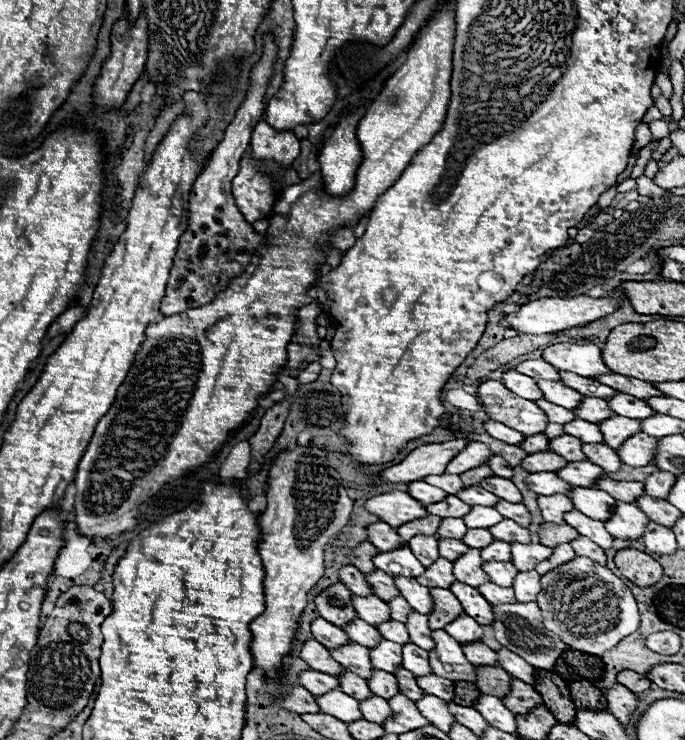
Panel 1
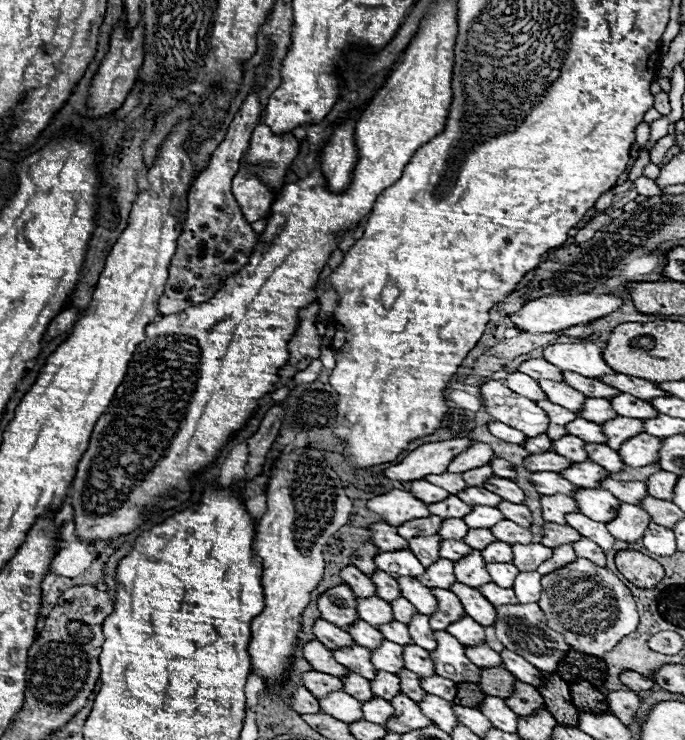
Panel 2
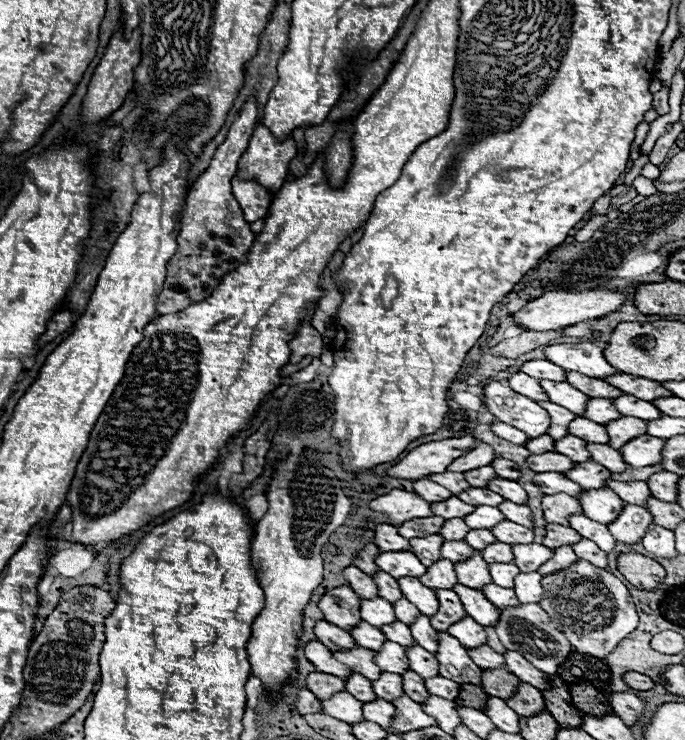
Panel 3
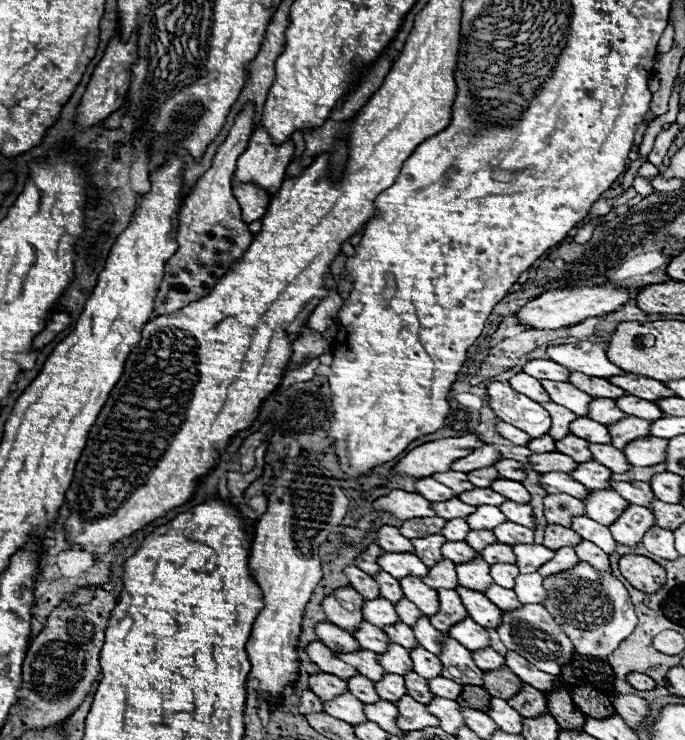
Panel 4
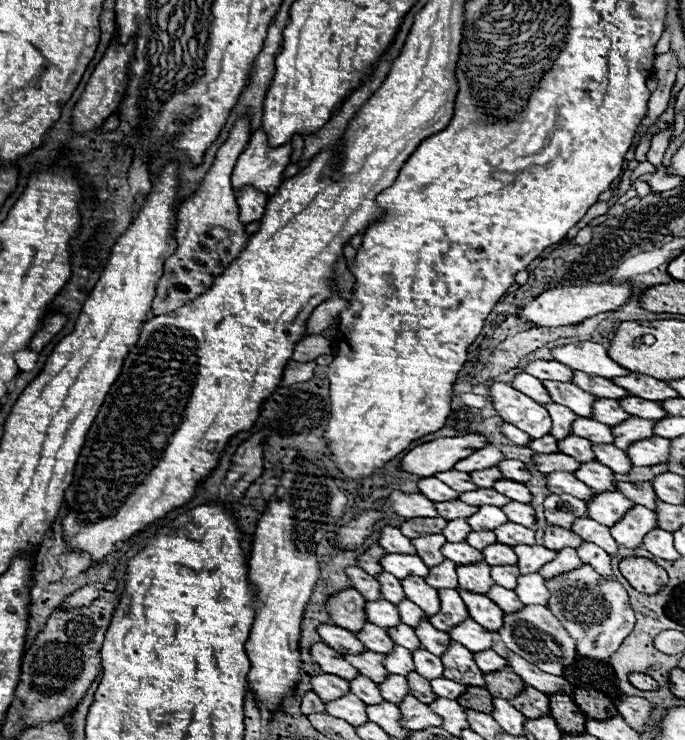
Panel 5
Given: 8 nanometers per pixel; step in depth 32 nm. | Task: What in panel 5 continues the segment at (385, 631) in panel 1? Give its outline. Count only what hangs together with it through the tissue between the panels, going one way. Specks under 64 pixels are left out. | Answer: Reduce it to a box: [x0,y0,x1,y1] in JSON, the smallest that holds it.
[386,624,420,650]

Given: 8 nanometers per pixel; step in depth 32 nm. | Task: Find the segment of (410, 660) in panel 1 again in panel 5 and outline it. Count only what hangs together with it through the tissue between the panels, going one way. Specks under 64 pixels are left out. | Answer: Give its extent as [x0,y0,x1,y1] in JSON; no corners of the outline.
[412,648,444,680]

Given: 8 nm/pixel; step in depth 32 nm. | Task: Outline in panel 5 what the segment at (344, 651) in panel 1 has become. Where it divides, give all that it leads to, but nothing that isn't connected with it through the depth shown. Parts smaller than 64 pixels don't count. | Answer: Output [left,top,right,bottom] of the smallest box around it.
[342,650,388,682]

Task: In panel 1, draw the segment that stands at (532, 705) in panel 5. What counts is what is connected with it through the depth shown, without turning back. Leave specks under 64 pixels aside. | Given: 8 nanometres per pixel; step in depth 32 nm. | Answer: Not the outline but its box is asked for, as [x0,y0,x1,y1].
[502,678,542,714]

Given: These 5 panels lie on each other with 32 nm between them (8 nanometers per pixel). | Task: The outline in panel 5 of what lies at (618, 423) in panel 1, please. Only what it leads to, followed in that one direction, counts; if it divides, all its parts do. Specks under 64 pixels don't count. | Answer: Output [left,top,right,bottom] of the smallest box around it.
[612,418,654,450]

